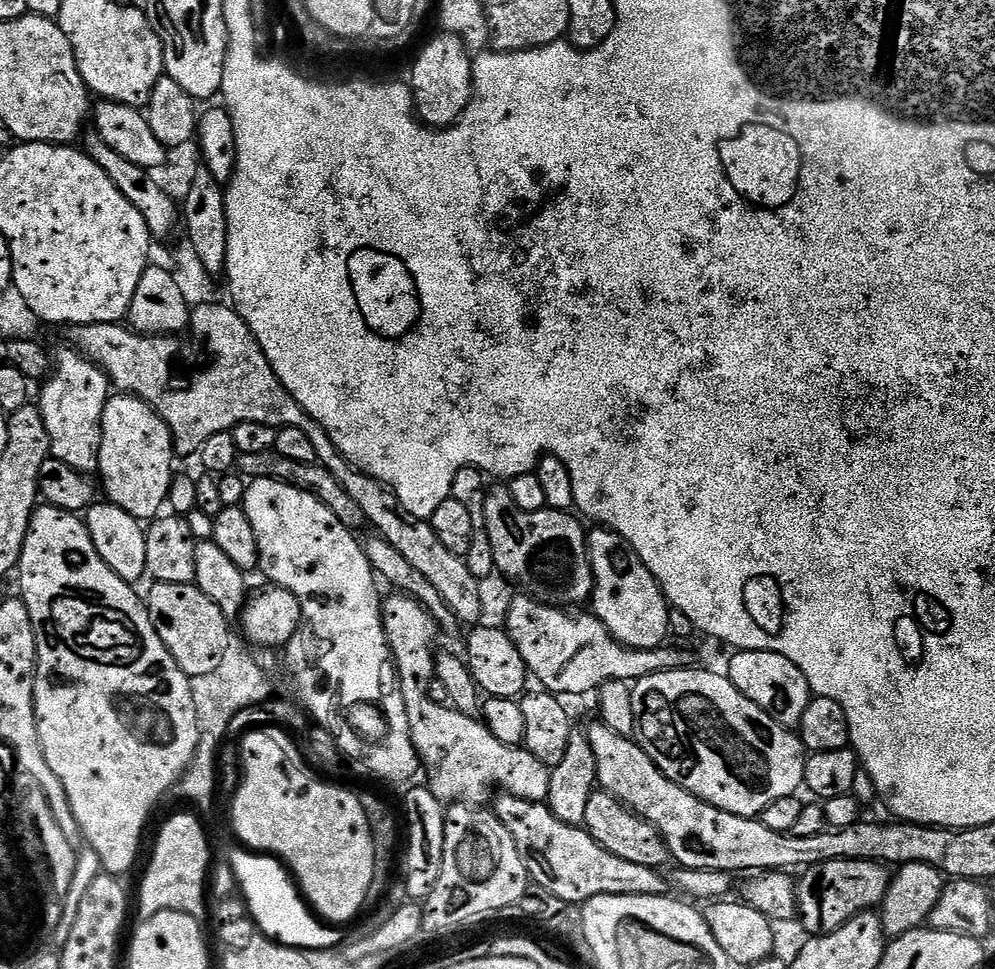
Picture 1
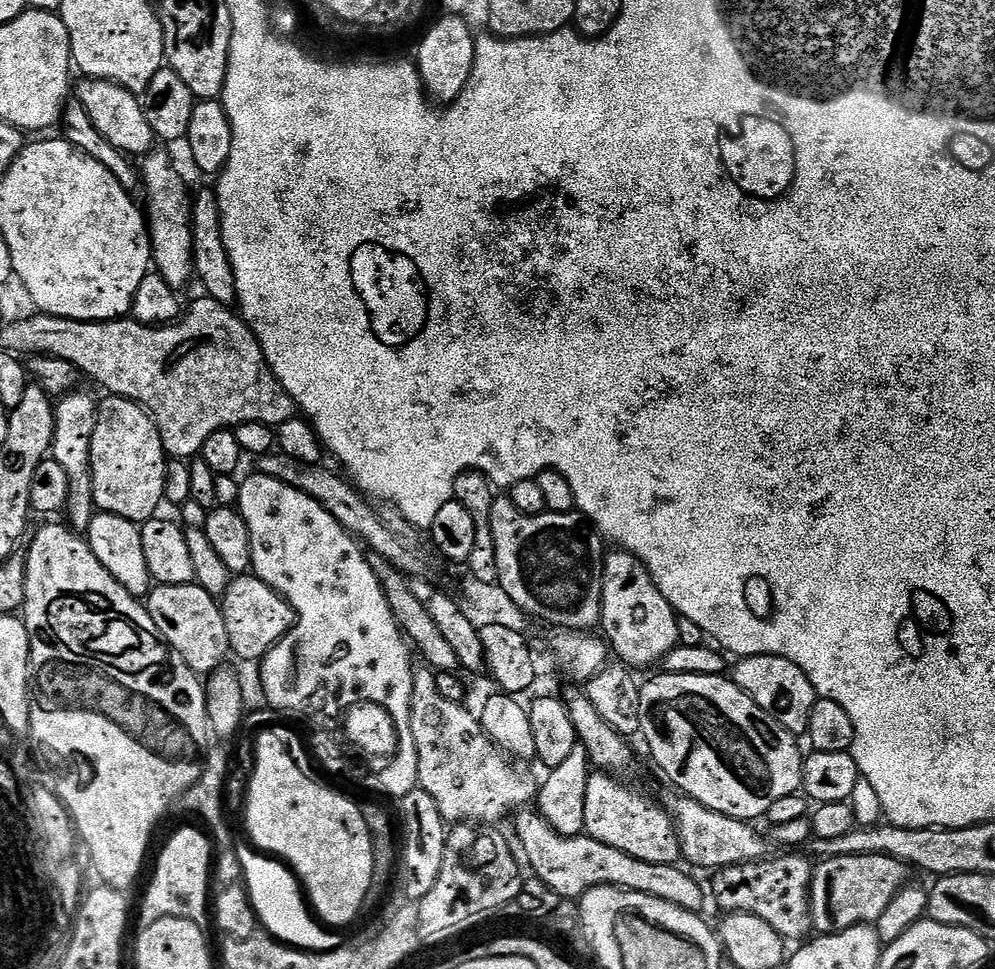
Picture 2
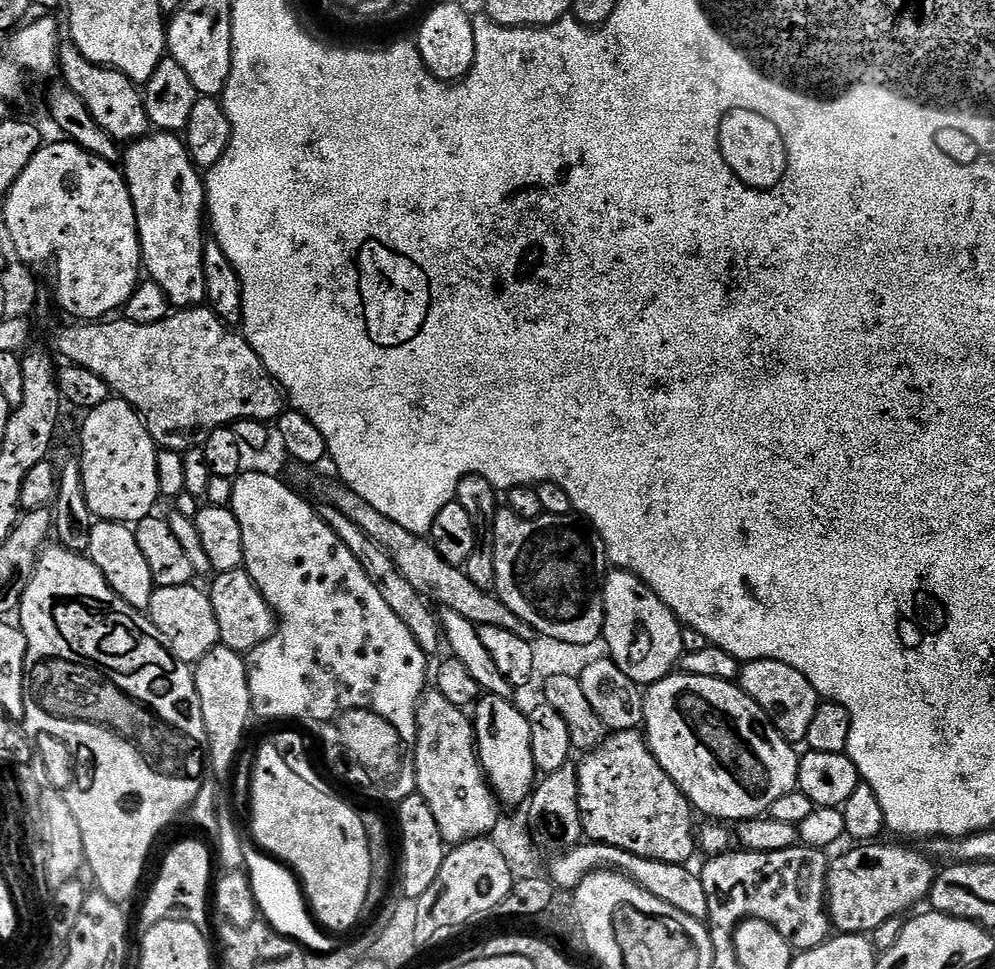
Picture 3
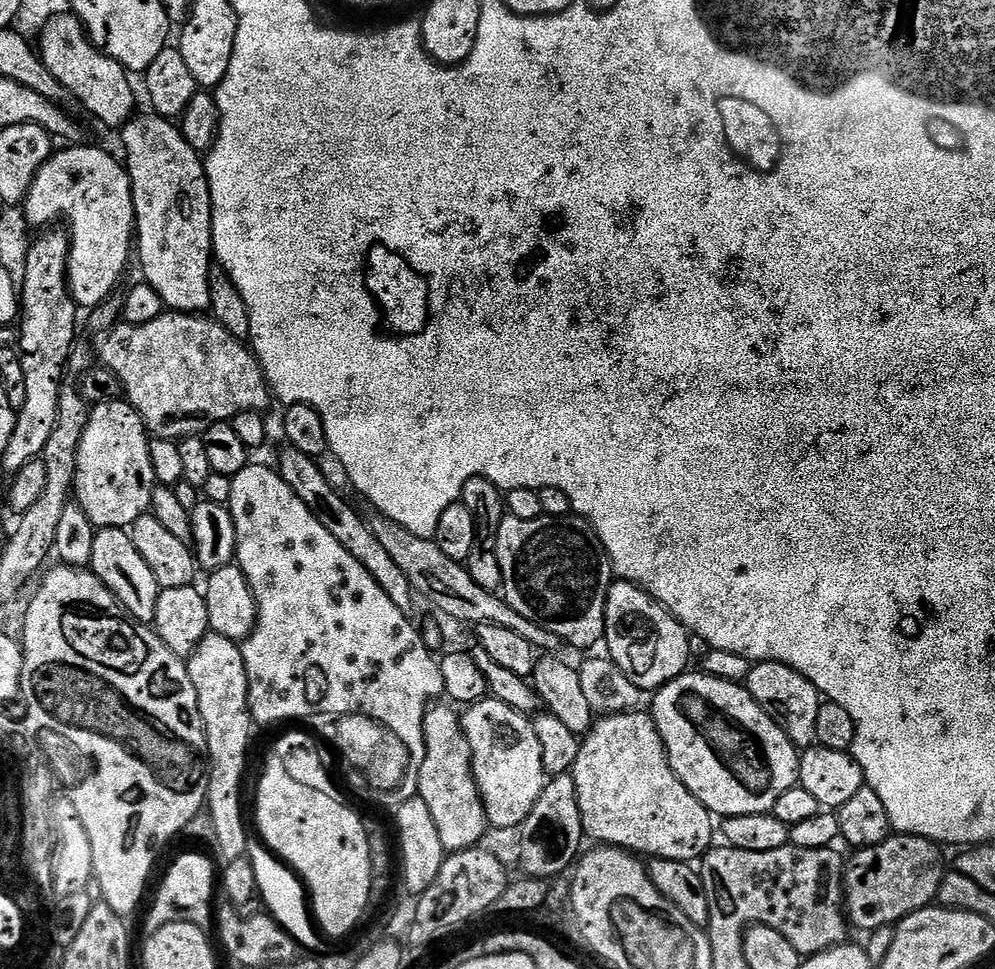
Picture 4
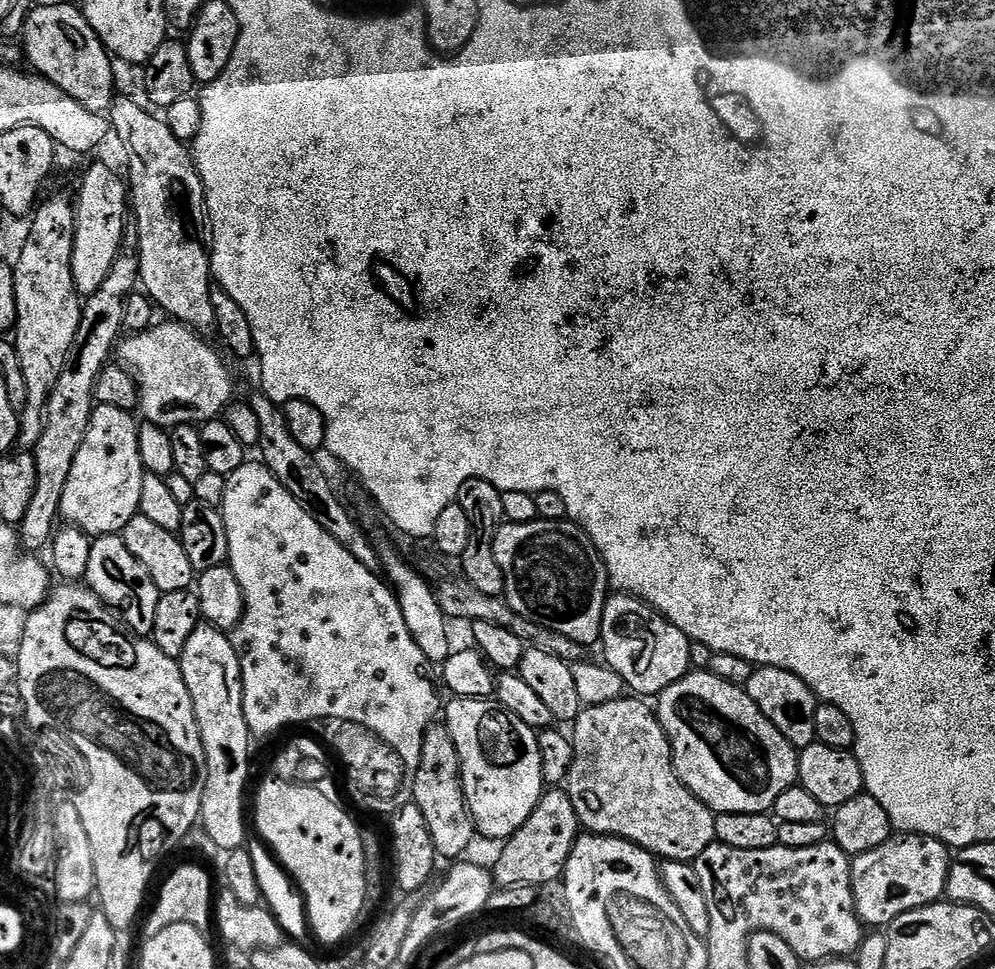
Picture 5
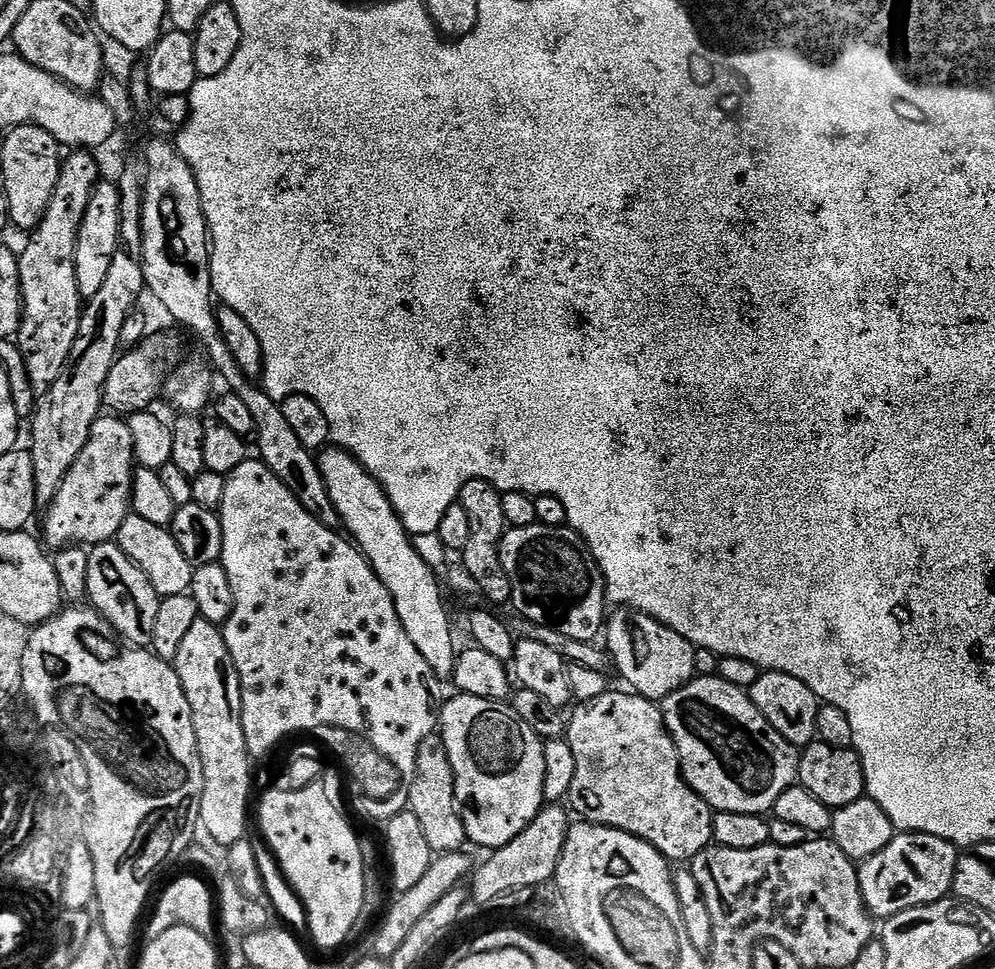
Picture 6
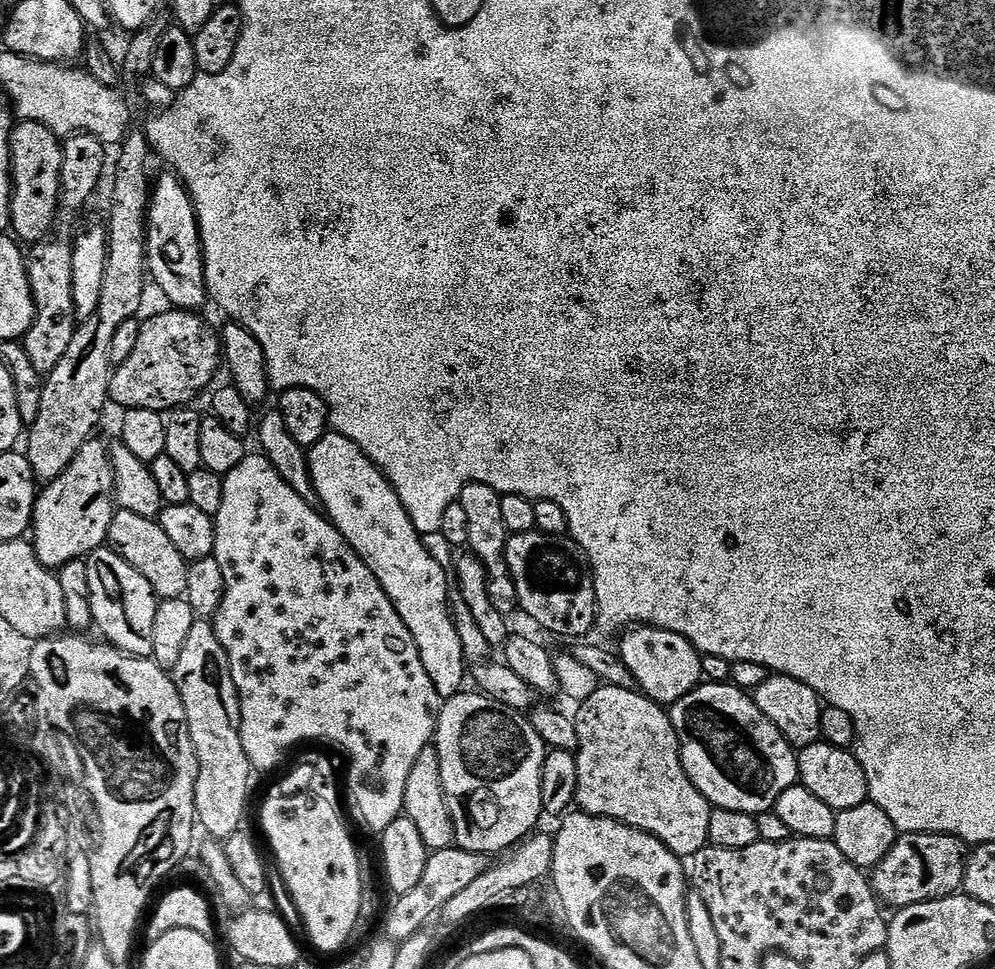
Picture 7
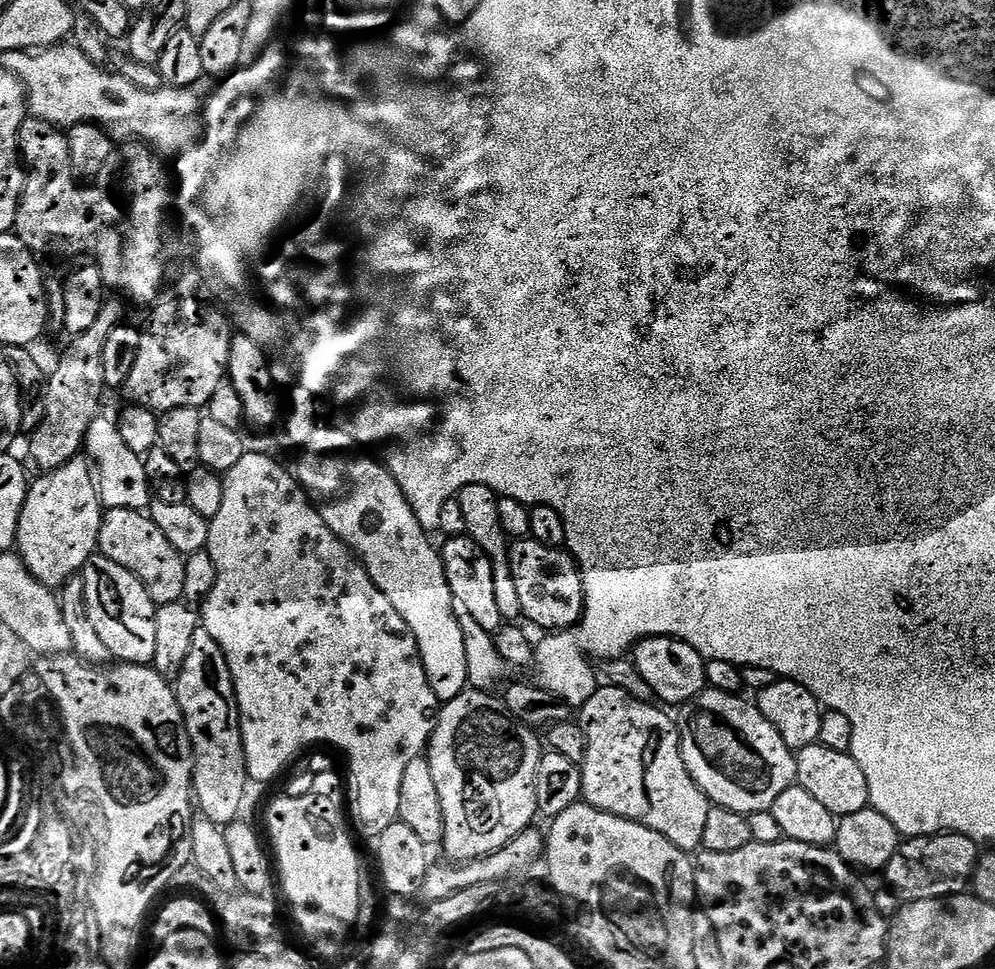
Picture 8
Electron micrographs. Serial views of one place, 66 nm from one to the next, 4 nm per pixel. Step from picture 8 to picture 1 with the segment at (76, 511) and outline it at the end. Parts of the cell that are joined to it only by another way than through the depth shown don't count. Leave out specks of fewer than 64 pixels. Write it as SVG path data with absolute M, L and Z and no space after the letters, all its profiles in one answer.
M127 394L109 395L106 410L102 410L102 446L100 447L100 467L98 469L99 483L106 495L107 503L126 510L134 519L141 522L151 522L165 511L168 502L168 491L172 485L174 469L174 449L172 432L166 422L154 411L145 400Z

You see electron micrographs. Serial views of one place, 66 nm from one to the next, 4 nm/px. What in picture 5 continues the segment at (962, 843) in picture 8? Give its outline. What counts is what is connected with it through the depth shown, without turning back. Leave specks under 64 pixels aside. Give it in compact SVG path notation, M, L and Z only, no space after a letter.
M902 832L894 834L878 850L851 857L850 882L854 890L854 906L861 924L880 930L893 924L899 916L910 910L935 904L945 895L948 867L952 856L948 845L926 834Z

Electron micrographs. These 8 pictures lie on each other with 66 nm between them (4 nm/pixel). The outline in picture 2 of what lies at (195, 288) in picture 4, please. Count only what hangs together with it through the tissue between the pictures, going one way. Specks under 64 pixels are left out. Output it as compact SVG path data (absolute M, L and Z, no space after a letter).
M152 150L143 157L142 192L148 195L146 223L152 240L152 262L155 271L170 287L180 290L194 276L192 262L192 196L190 188L174 172L167 151Z

